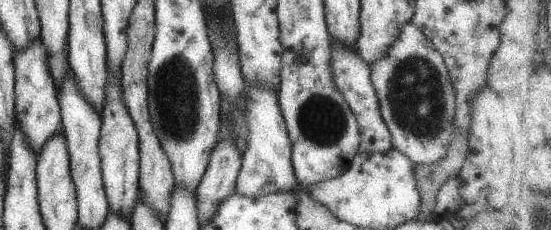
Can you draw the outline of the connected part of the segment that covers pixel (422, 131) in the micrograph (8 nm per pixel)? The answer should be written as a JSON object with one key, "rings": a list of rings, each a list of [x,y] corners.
{"rings":[[[406,23],[401,27],[397,39],[389,45],[385,55],[368,68],[378,101],[379,113],[390,133],[394,153],[402,154],[418,165],[431,165],[444,158],[453,138],[455,90],[448,78],[441,54],[436,52],[428,38],[412,23]]]}

